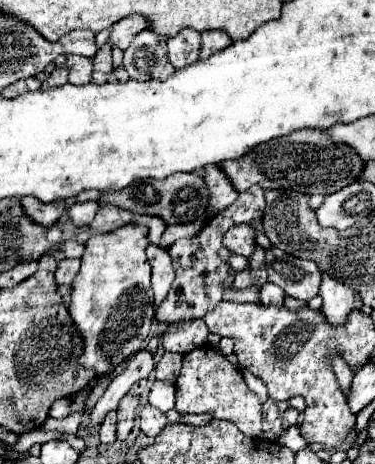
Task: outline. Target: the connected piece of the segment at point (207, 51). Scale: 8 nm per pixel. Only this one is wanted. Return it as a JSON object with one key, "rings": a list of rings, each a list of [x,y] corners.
{"rings":[[[203,31],[201,37],[203,37],[203,47],[201,47],[201,55],[199,55],[201,59],[207,59],[213,53],[229,47],[229,43],[233,43],[231,37],[223,31]]]}

